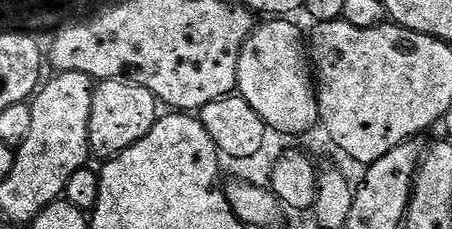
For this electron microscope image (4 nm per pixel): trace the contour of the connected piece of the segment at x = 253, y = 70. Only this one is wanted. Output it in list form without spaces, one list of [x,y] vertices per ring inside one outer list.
[[[289,19],[258,24],[241,49],[237,91],[266,125],[282,133],[304,136],[320,124],[313,71],[305,48],[305,35]]]

